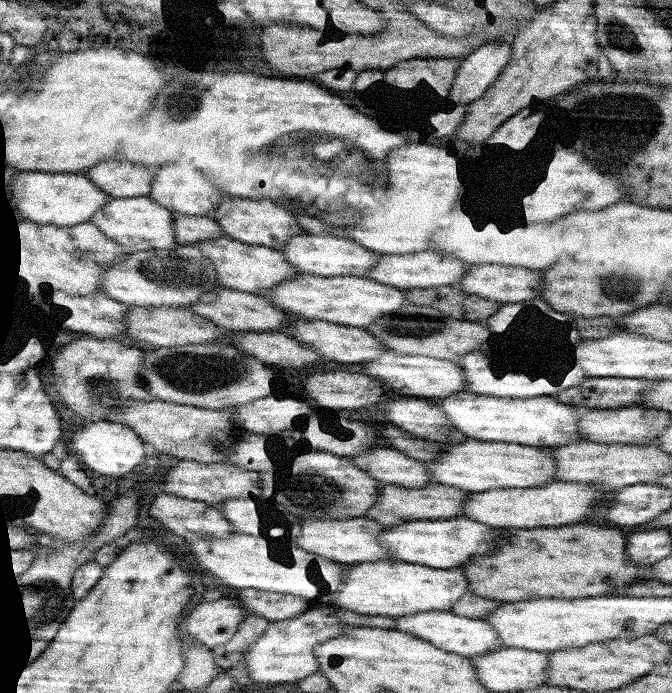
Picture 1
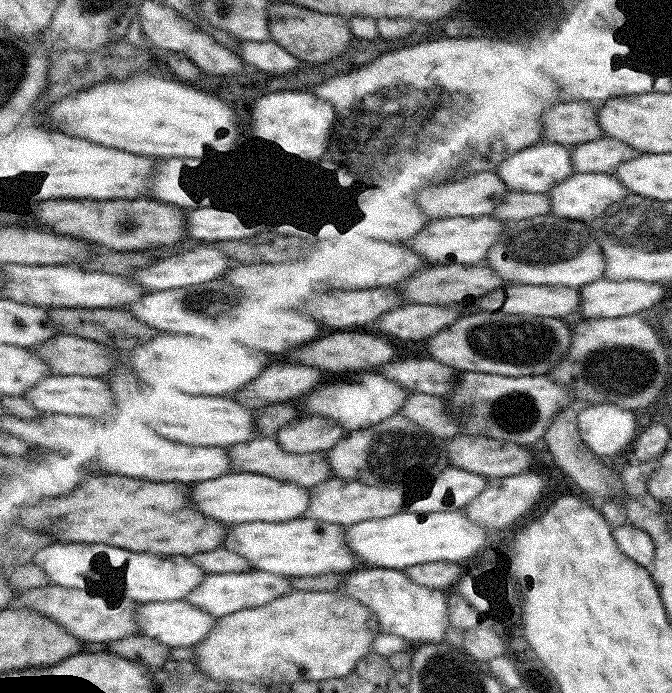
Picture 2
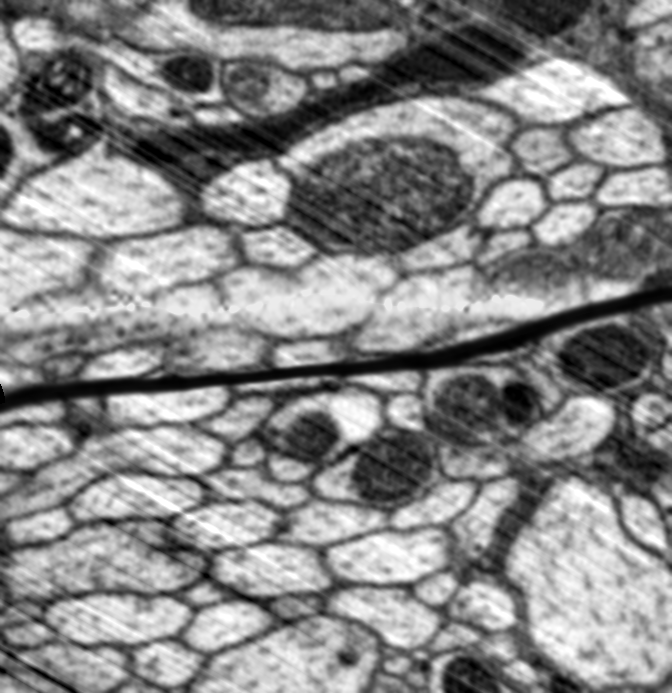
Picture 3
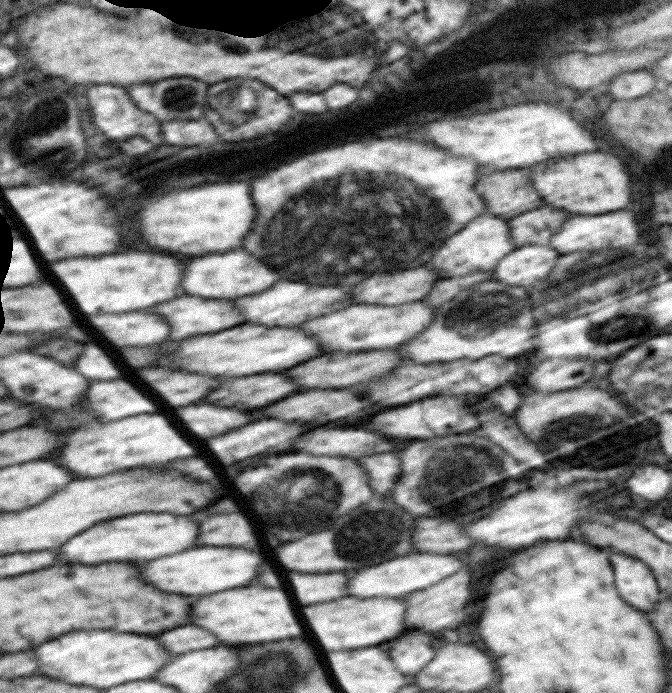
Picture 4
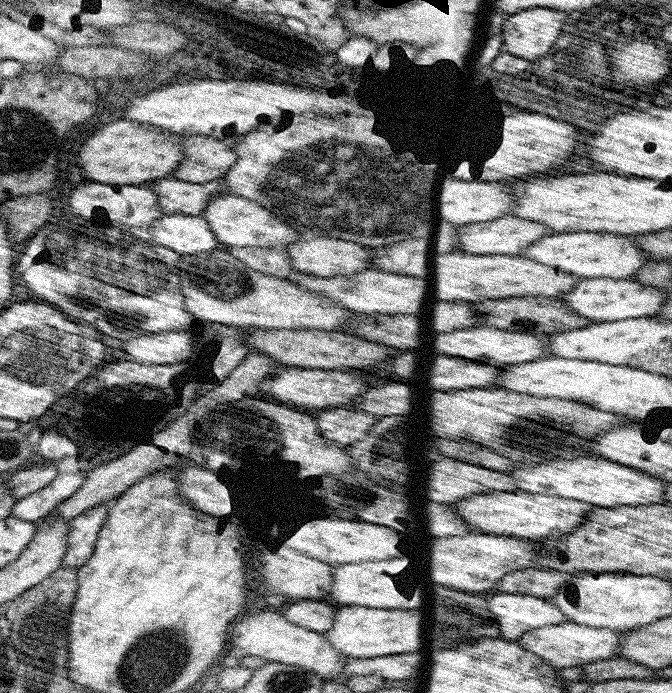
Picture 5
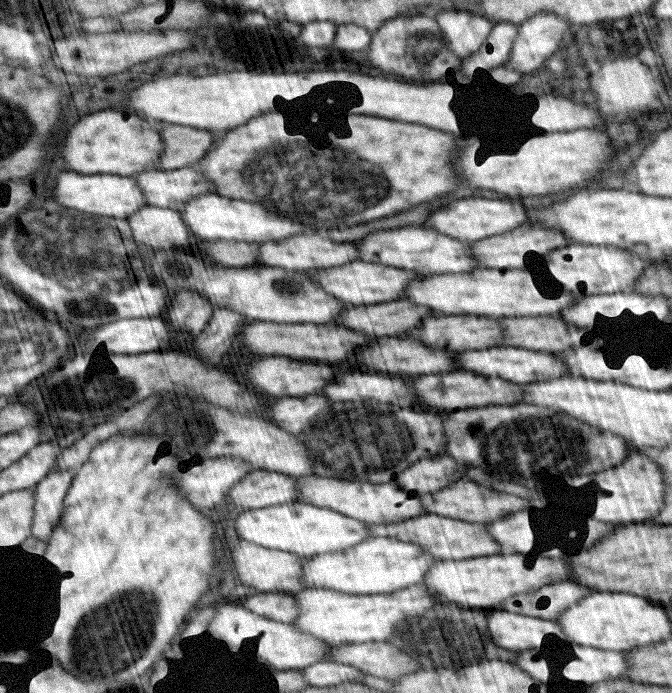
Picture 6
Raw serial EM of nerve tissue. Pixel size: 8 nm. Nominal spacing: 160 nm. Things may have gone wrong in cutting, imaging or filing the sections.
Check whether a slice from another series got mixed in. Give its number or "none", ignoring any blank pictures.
none

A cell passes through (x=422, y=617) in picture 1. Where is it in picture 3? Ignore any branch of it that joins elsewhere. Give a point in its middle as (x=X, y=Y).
(x=219, y=627)

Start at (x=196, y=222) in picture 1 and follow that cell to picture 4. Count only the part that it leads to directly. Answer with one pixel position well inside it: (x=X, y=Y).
(x=444, y=290)

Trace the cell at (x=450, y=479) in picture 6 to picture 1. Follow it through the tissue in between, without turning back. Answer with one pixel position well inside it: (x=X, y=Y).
(x=389, y=467)

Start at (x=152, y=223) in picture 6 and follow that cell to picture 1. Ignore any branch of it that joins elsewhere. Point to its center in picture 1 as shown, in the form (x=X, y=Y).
(x=137, y=223)

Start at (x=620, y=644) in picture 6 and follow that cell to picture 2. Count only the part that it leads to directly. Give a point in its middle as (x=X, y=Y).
(x=151, y=578)

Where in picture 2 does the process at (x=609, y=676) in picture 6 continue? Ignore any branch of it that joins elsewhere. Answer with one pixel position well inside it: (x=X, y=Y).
(x=176, y=624)

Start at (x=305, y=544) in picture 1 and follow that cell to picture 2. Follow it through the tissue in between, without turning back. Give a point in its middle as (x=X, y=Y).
(x=342, y=503)

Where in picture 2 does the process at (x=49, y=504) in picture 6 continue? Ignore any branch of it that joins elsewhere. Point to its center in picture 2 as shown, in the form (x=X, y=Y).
(x=633, y=544)

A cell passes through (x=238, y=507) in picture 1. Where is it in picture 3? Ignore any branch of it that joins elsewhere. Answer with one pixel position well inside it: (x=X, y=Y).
(x=446, y=502)

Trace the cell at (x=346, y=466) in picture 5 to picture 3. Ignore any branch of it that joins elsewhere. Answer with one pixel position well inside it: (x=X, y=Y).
(x=492, y=402)

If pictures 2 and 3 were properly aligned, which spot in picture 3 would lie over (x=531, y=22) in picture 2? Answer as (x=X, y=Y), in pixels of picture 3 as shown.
(x=502, y=59)

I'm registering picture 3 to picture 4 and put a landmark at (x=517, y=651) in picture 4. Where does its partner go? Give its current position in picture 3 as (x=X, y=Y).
(x=524, y=591)

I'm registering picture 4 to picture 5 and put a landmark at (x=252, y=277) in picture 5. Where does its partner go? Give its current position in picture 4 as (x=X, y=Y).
(x=438, y=315)

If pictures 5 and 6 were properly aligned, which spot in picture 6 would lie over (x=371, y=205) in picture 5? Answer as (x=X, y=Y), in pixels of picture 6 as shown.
(x=318, y=193)

